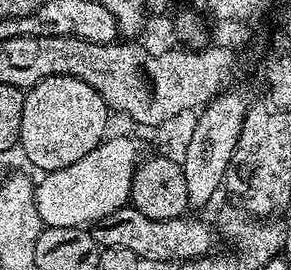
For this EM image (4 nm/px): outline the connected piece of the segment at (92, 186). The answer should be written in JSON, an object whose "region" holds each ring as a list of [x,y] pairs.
{"region":[[[123,135],[111,138],[104,138],[97,149],[85,153],[81,161],[73,161],[73,165],[65,165],[65,169],[46,172],[43,180],[35,183],[37,213],[46,226],[86,228],[101,217],[109,217],[109,213],[128,206],[141,154],[133,140]]]}

